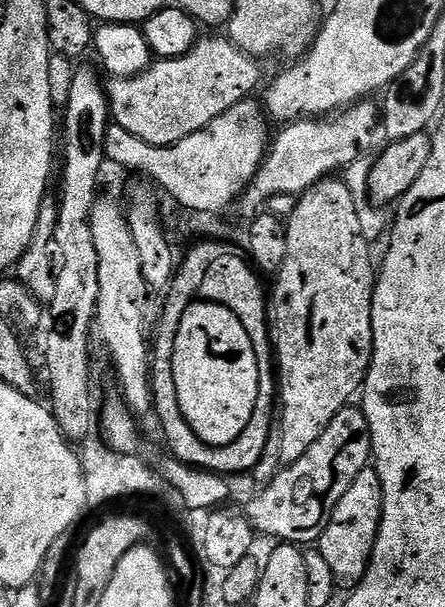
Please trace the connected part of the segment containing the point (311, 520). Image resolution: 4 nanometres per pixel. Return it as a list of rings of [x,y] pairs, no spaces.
[[[349,404],[330,420],[326,432],[310,444],[310,452],[270,478],[265,490],[248,506],[246,517],[261,535],[273,534],[288,544],[315,543],[346,496],[346,488],[373,461],[372,429],[359,405]]]

